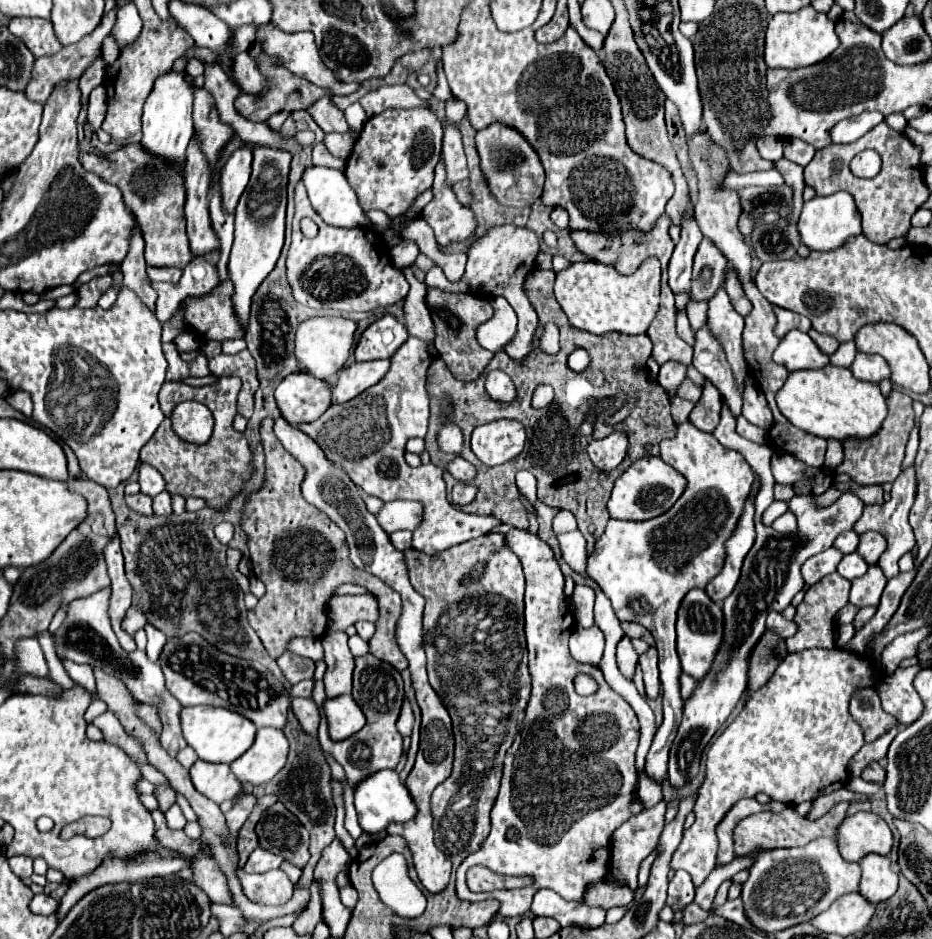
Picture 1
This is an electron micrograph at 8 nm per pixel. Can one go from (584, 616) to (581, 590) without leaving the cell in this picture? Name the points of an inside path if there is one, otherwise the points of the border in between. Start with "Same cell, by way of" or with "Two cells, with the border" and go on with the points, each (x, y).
Same cell, by way of (589, 603)

